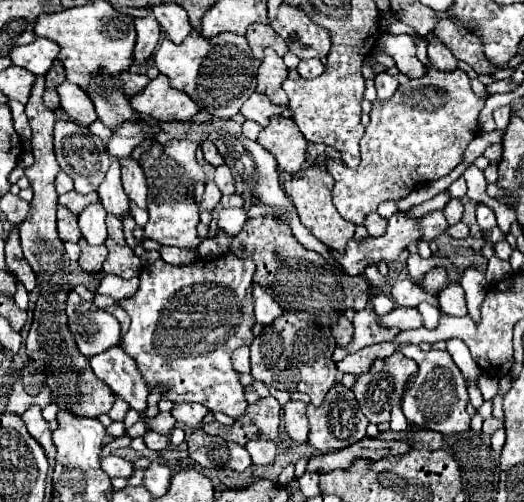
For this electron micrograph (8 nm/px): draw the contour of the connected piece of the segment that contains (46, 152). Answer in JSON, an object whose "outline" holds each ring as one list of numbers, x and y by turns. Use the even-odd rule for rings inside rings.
{"outline":[[39,74,35,76,35,84,29,96,29,102,25,104,25,114,29,118,29,124,33,128,31,136,31,146,33,146,33,156,35,162,31,168,25,170,25,176,31,180,31,188,35,192,31,200,31,210,25,222,19,226,19,238,23,246,25,260,33,268,37,280,39,280,39,298,35,302,33,310,33,324,27,336,27,356,31,360,43,362,45,370,45,384,53,392,51,402,57,404,59,408,75,414,75,416,87,416,87,418,97,418,105,412,109,412,115,396,109,390,105,382,101,382,91,366,89,360,77,350,77,344,73,342,73,334,67,324,67,314,65,314,65,304,67,304,67,294,69,294,69,256,65,254,63,242,57,236,55,228,55,210,57,210,57,198,59,194,55,192,55,176,59,174,59,164,53,154,53,124,55,124,55,112,43,106,43,90,45,90,45,76]]}

